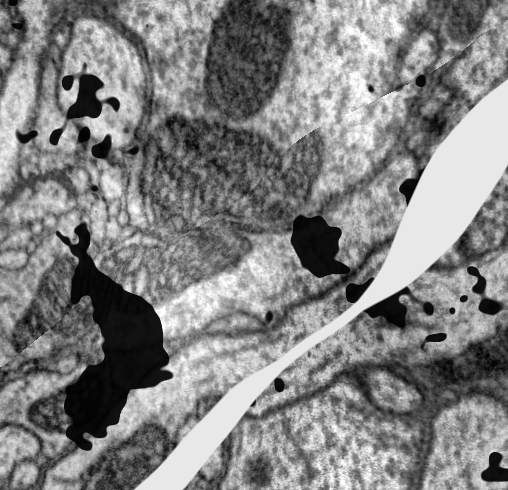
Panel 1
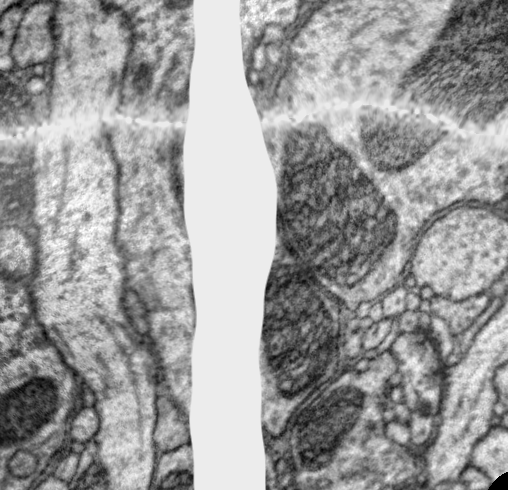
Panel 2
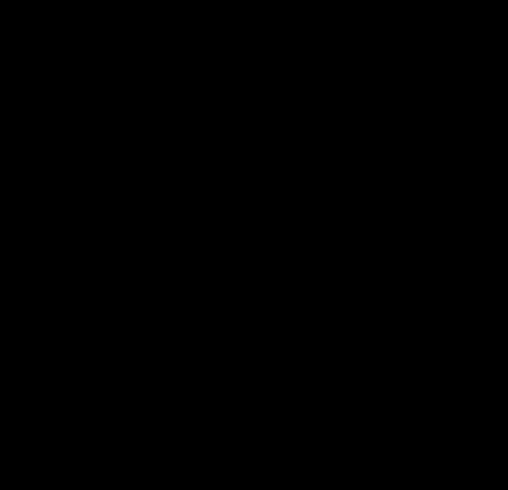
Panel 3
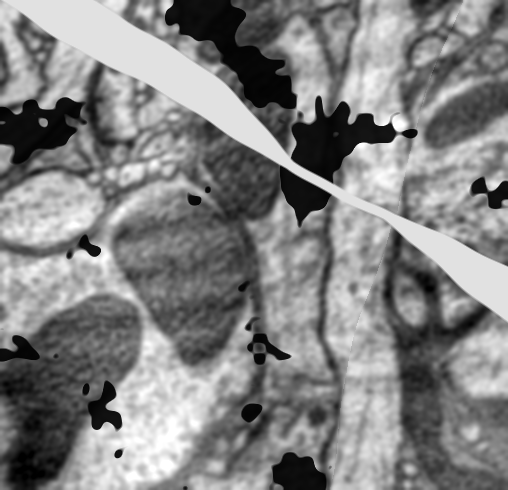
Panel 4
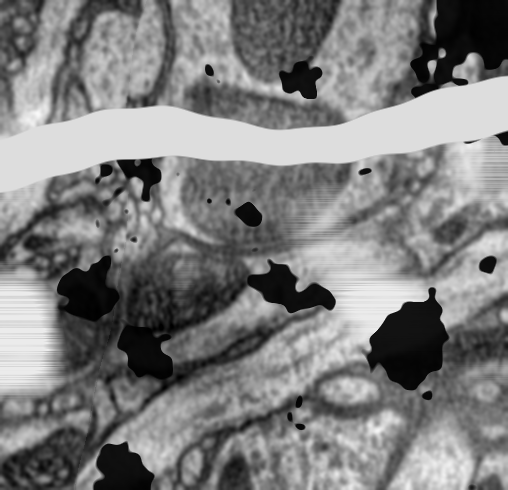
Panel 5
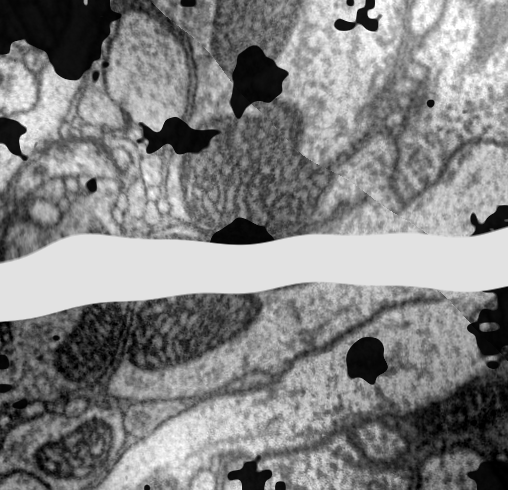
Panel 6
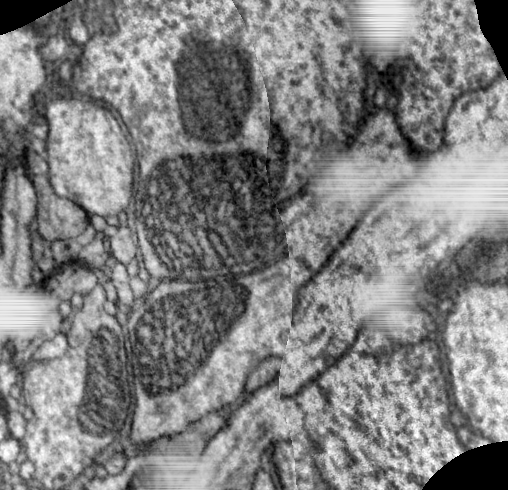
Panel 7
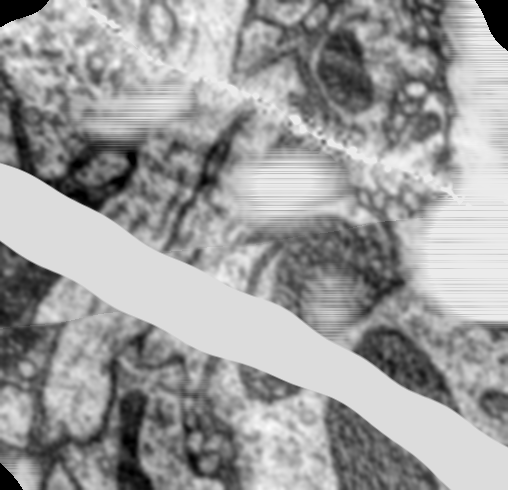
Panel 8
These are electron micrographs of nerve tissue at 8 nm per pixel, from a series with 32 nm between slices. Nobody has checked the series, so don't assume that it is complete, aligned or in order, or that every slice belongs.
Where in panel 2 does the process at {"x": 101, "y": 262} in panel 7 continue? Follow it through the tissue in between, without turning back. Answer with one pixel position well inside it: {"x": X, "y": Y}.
{"x": 407, "y": 321}

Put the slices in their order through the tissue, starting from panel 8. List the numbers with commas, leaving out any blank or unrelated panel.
8, 5, 2, 4, 6, 1, 7

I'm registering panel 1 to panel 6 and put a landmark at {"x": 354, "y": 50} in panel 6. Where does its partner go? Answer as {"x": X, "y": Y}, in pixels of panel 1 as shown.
{"x": 344, "y": 95}

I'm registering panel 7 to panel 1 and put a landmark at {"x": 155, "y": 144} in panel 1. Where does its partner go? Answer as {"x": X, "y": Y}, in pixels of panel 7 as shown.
{"x": 151, "y": 193}

